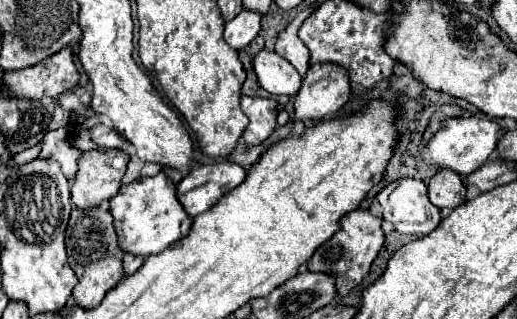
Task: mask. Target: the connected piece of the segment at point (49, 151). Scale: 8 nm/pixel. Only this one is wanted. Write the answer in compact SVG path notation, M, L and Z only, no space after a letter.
M67 127L49 131L49 133L43 137L41 157L53 157L55 161L59 161L65 177L67 177L69 181L73 181L73 177L75 177L75 173L77 173L77 159L79 159L79 155L81 155L81 151L73 149L73 147L67 143L67 137L69 137L69 129L67 129Z

